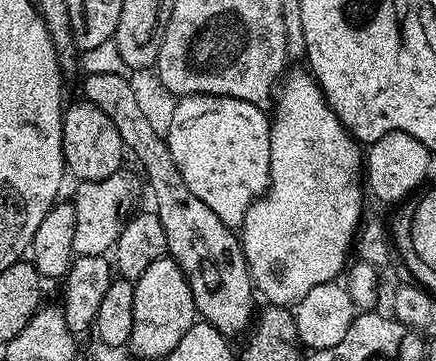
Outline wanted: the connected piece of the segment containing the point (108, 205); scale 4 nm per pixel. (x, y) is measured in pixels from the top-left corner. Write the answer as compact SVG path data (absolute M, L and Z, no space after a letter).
M123 170L103 180L83 180L77 187L72 197L76 210L72 250L75 256L106 256L120 238L124 223L122 207L132 207L138 196L138 180L129 170Z

